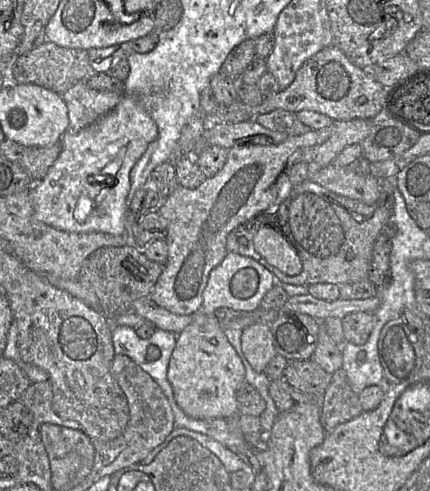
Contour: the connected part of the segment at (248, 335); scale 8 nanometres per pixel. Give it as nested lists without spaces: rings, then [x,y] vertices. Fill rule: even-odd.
[[[255,323],[243,329],[241,349],[244,357],[256,372],[264,372],[277,354],[269,325]]]

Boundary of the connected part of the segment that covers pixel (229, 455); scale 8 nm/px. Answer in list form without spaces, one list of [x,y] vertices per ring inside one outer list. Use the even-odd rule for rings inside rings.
[[[174,428],[172,432],[167,436],[167,438],[156,447],[144,460],[141,461],[141,465],[150,464],[155,457],[167,447],[167,445],[178,436],[186,436],[190,437],[196,441],[198,441],[203,447],[210,450],[215,456],[219,458],[219,460],[224,465],[225,469],[228,473],[232,474],[239,470],[249,471],[249,466],[244,463],[236,454],[234,454],[227,447],[222,445],[220,442],[214,440],[210,436],[201,434],[196,431],[192,431],[186,428]]]

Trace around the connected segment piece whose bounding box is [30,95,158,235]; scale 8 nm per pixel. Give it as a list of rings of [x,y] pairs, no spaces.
[[[123,95],[120,102],[113,110],[103,115],[94,123],[88,125],[82,130],[76,133],[65,132],[61,138],[62,150],[56,162],[49,169],[46,176],[41,181],[35,182],[30,189],[30,194],[36,218],[40,222],[48,226],[66,232],[74,232],[74,233],[101,232],[111,235],[123,235],[127,230],[128,213],[129,213],[129,207],[127,204],[127,195],[130,190],[130,172],[134,167],[134,165],[136,164],[136,162],[144,154],[148,145],[152,141],[154,141],[157,138],[157,136],[158,136],[158,127],[156,122],[145,110],[139,98],[130,95]]]

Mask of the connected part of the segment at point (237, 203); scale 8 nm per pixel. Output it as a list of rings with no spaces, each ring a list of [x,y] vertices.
[[[373,120],[333,121],[331,125],[323,129],[308,130],[301,135],[289,136],[279,144],[235,146],[228,150],[226,163],[215,176],[207,178],[195,189],[179,185],[157,209],[167,222],[165,240],[168,245],[168,258],[150,298],[158,306],[177,315],[192,315],[197,312],[203,302],[203,291],[207,285],[210,271],[219,265],[228,253],[226,249],[227,235],[234,228],[256,215],[274,208],[277,210],[295,186],[312,180],[312,177],[330,165],[344,148],[361,143],[370,134],[372,128]]]

